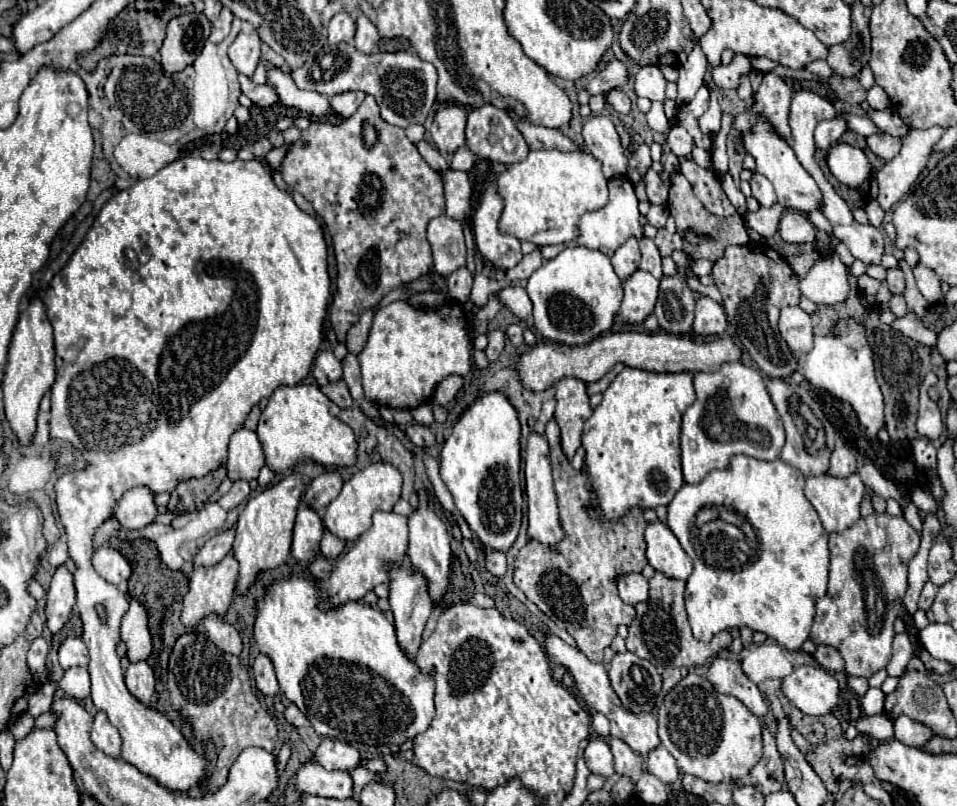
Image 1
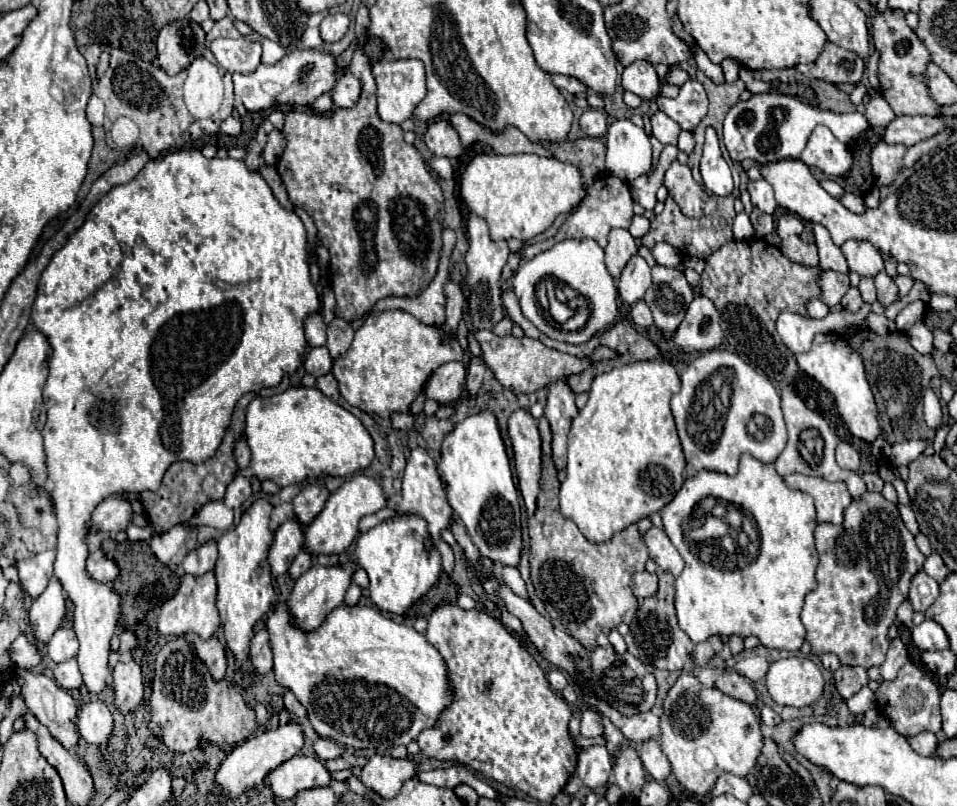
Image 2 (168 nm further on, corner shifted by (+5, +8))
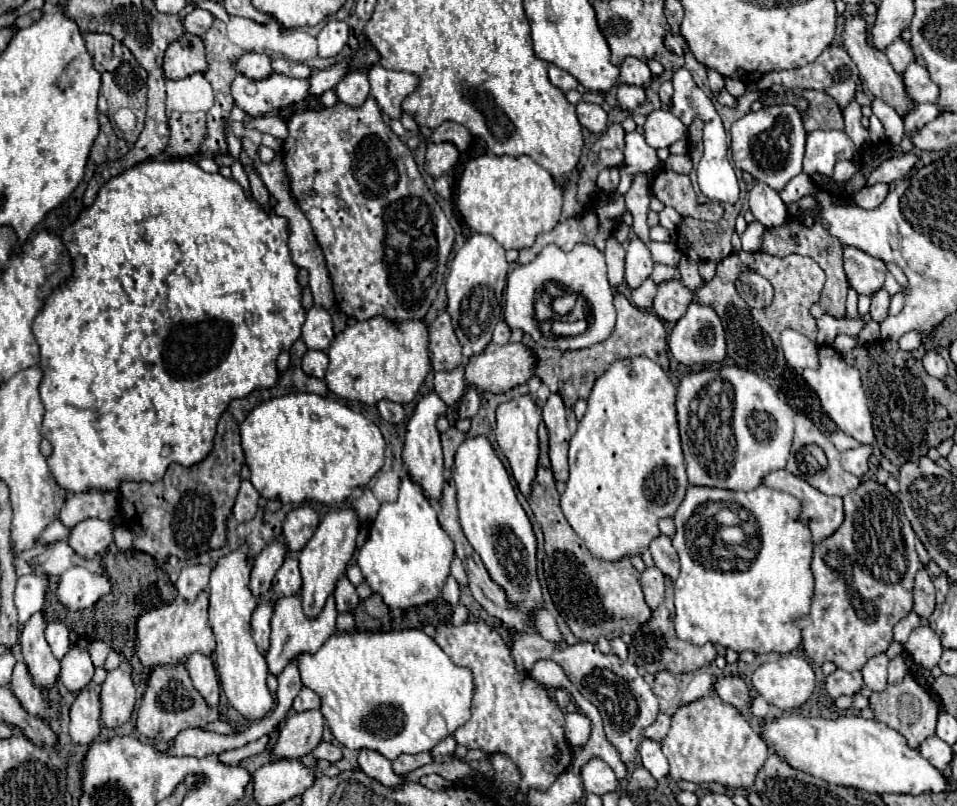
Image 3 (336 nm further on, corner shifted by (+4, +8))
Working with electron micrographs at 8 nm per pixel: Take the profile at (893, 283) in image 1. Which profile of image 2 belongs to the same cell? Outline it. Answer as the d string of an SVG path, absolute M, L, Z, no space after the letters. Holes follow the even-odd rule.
M879 271L875 277L875 287L877 287L877 299L883 305L891 305L893 301L899 299L899 289L893 281L893 277L889 277L885 271Z

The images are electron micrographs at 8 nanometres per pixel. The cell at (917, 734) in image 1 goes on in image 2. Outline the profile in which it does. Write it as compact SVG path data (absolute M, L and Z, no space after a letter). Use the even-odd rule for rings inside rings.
M923 731L919 735L913 735L907 739L909 745L919 753L919 755L933 755L933 749L937 747L937 737L931 731Z

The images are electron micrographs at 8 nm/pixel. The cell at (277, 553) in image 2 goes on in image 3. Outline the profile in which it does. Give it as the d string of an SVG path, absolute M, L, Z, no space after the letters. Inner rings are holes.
M274 541L274 545L268 545L258 557L254 557L250 571L250 591L254 593L254 597L262 597L270 591L274 573L280 569L284 557L286 547L282 541Z

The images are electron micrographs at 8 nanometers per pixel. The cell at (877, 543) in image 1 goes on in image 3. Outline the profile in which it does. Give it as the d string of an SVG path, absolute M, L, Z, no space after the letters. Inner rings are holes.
M872 479L862 481L854 491L844 495L844 513L846 519L840 529L832 537L822 541L822 545L814 545L814 595L810 613L796 619L794 623L802 633L804 653L812 663L822 665L824 661L832 661L844 671L858 671L870 657L888 649L888 645L892 643L892 627L912 611L914 575L922 567L922 563L916 555L916 535L904 515L902 503L884 485Z

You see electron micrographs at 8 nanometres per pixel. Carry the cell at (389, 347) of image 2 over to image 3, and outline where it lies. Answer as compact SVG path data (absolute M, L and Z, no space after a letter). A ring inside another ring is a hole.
M374 317L348 325L342 333L338 333L330 343L328 359L330 365L324 381L334 395L368 405L376 405L380 399L404 405L416 397L430 369L428 331L422 321L392 325L384 317Z

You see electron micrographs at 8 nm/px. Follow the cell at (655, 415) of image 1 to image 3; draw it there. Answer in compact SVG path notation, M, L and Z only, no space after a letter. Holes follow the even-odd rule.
M646 357L616 361L594 383L588 397L588 411L570 441L570 479L560 499L568 523L598 559L617 561L638 554L646 567L654 567L649 544L660 535L658 521L676 513L686 489L688 479L676 421L676 387L664 369Z

